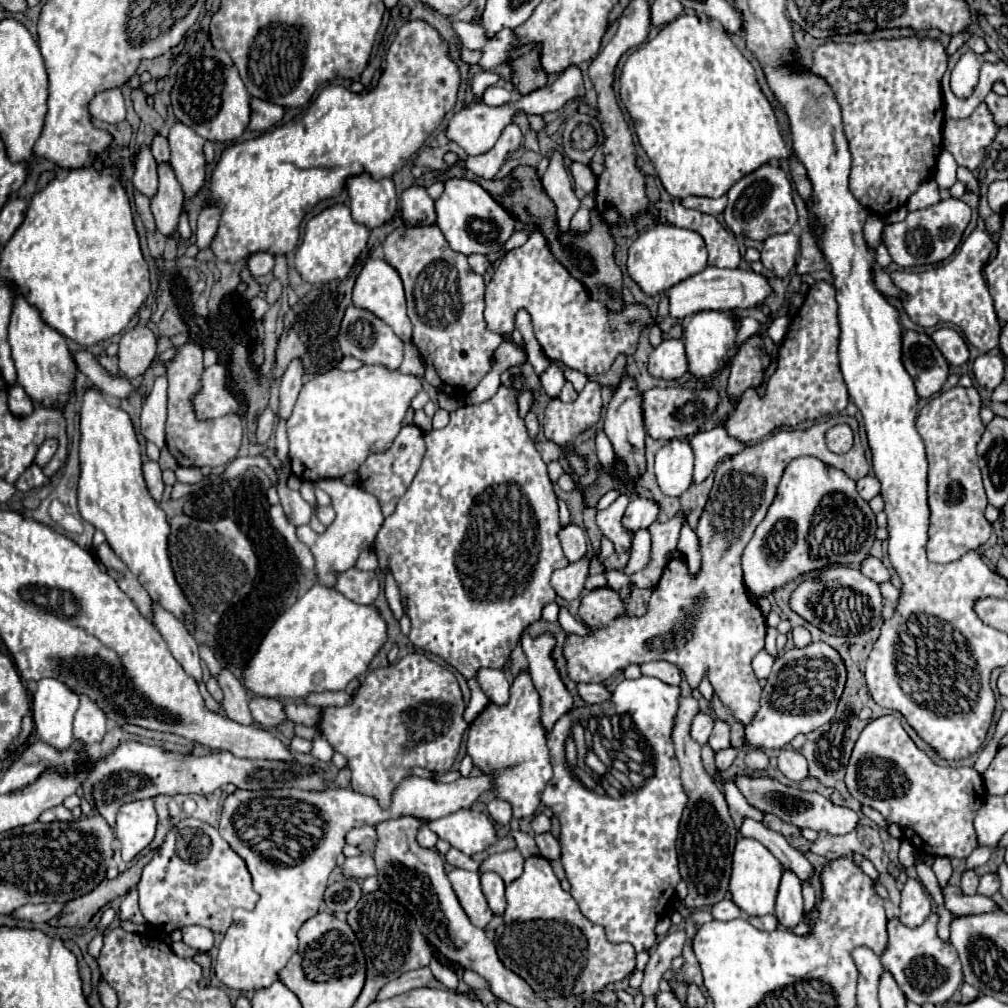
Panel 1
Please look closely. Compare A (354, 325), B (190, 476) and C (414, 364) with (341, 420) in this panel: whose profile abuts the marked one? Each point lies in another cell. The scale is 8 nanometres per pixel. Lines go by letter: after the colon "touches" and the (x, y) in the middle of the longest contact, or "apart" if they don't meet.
A: touches (383, 365)
B: apart
C: touches (410, 374)

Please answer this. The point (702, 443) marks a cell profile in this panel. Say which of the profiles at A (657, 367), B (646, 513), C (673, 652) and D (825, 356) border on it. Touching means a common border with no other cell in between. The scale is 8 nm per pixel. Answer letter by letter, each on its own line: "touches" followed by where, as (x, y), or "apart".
A: apart
B: apart
C: touches (728, 457)
D: touches (732, 435)

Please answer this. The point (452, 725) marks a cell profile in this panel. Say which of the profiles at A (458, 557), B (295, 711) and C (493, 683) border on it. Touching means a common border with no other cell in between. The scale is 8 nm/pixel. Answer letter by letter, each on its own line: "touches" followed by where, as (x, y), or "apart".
A: touches (463, 715)
B: touches (319, 717)
C: apart

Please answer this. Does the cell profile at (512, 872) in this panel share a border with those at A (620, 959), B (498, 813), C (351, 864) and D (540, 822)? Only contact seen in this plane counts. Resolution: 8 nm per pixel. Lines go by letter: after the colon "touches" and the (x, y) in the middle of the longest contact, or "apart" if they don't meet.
A: touches (517, 876)
B: apart
C: apart
D: apart

